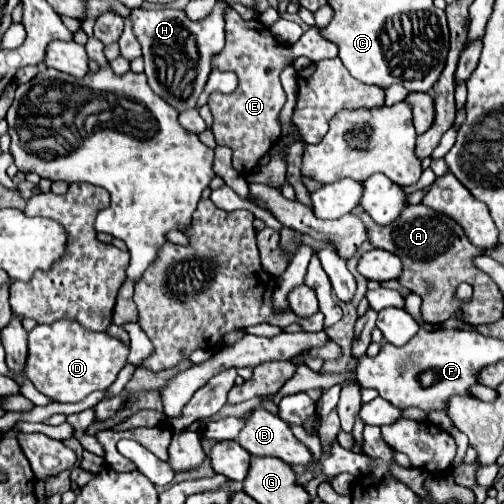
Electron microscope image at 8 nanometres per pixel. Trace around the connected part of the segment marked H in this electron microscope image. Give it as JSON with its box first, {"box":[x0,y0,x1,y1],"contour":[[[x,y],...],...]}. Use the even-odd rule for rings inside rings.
{"box":[130,2,224,112],"contour":[[[216,2],[212,14],[200,22],[186,18],[182,10],[144,10],[136,8],[130,14],[134,34],[142,46],[142,58],[146,64],[146,78],[154,94],[162,96],[178,112],[186,112],[196,106],[206,80],[212,72],[212,58],[224,48],[224,2]]]}

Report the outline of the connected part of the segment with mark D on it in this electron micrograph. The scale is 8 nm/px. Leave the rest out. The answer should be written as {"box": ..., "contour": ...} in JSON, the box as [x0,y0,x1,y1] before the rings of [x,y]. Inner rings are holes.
{"box":[24,320,130,402],"contour":[[[56,320],[56,324],[36,326],[28,334],[28,358],[24,376],[38,392],[54,402],[80,402],[96,390],[106,390],[126,364],[130,348],[106,332],[92,332],[76,320]]]}

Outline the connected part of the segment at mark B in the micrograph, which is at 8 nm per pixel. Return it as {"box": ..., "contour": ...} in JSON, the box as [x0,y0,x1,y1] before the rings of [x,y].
{"box":[238,406,310,466],"contour":[[[262,406],[254,408],[246,418],[238,444],[252,456],[274,456],[290,466],[310,462],[308,448],[292,434],[290,426]]]}

